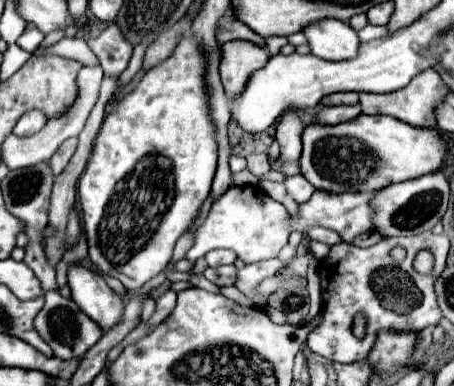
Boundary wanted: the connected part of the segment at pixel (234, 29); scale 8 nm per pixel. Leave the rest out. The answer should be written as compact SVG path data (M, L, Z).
M221 19L217 23L217 27L219 27L219 31L217 31L217 43L219 45L223 45L223 43L227 43L231 39L247 39L247 41L253 41L253 43L259 43L259 45L265 43L259 35L255 35L247 25L243 25L237 19L225 19L225 23Z

